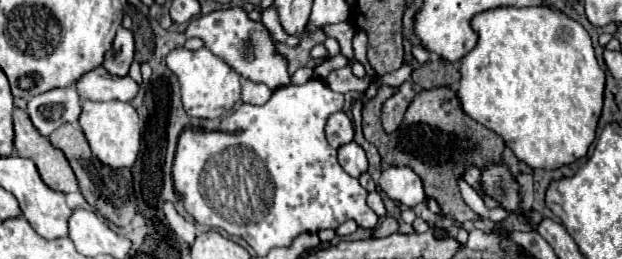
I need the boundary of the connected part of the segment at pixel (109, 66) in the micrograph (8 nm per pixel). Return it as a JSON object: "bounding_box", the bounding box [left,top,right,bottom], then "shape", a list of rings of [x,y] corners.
{"bounding_box":[102,28,134,76],"shape":[[[120,28],[116,38],[114,38],[114,46],[106,54],[106,60],[104,60],[102,66],[112,76],[126,76],[132,60],[134,60],[134,38],[132,38],[132,32],[126,30],[126,28]]]}

